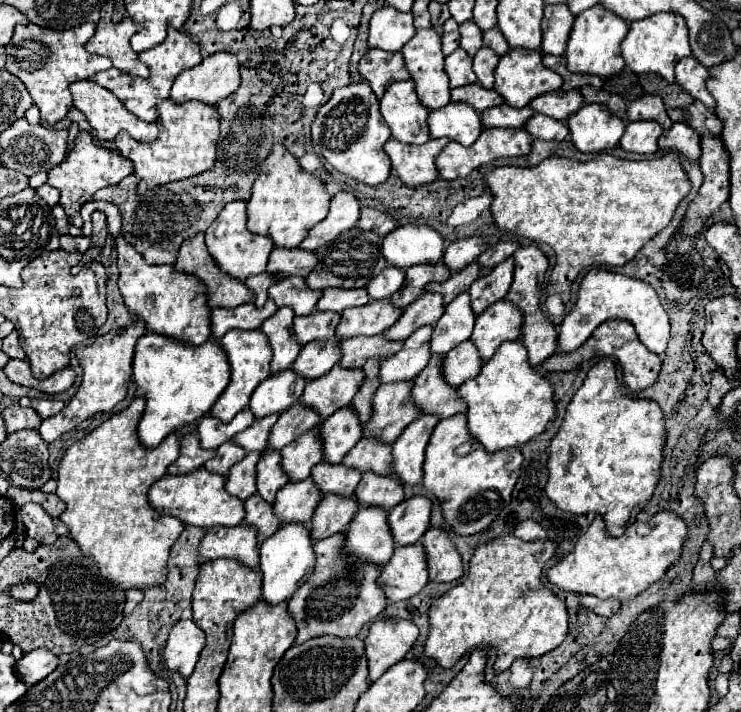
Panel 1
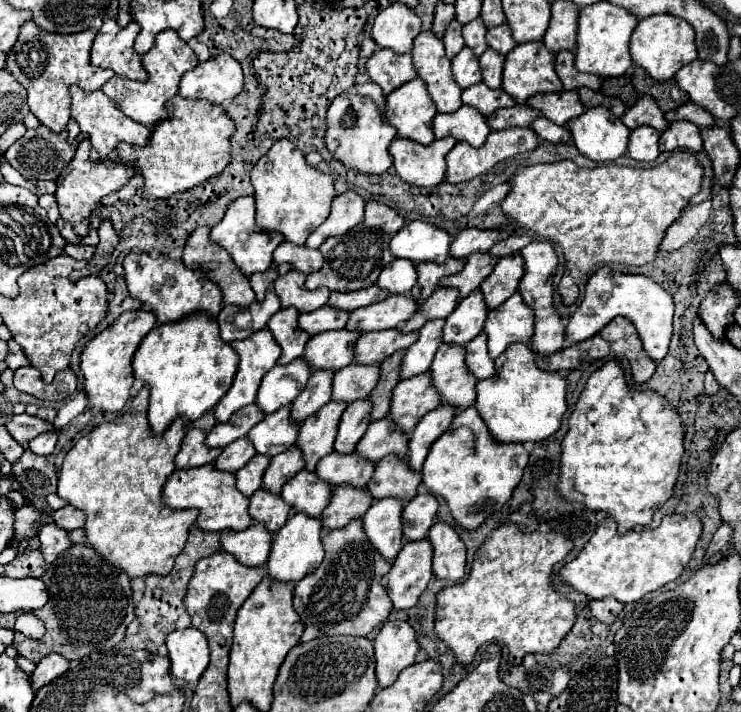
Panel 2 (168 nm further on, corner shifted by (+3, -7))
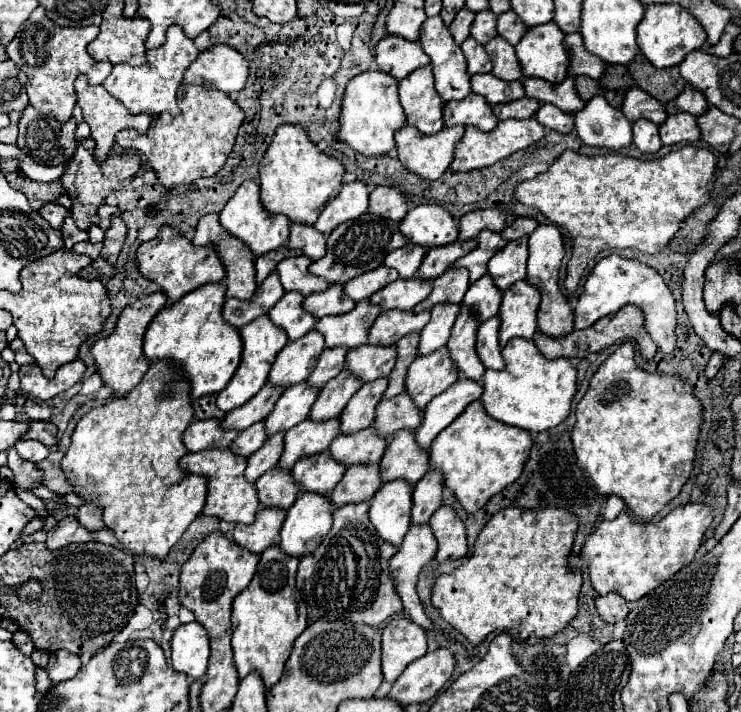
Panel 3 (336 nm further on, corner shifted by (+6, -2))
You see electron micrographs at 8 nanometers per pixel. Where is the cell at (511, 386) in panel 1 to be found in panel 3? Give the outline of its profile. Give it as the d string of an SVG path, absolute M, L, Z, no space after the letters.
M509 340L503 348L505 368L499 372L485 372L483 376L483 406L485 412L509 426L529 432L543 432L561 424L569 412L577 392L577 368L569 358L547 360L531 340Z

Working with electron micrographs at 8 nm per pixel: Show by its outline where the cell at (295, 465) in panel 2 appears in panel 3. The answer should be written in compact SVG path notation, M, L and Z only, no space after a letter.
M339 418L315 422L303 420L285 434L285 450L279 460L283 470L291 470L299 458L313 456L329 448L329 444L339 436Z

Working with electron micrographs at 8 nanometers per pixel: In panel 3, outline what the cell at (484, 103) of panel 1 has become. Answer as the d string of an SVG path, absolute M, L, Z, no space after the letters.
M475 74L471 76L471 86L473 86L473 92L485 96L489 104L511 102L525 96L521 80L507 82L507 80L497 78L495 74Z

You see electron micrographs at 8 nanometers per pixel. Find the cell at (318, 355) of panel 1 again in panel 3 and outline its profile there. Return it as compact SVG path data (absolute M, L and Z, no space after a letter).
M369 298L357 302L357 306L341 316L325 316L315 324L315 330L319 330L325 336L325 346L347 346L349 350L361 346L367 342L369 328L373 326L375 318L379 316L377 304L373 304Z

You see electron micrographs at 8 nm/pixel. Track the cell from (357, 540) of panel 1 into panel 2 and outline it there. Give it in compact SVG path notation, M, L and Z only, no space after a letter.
M374 501L370 509L362 515L368 541L390 563L396 559L402 547L402 507L402 501Z

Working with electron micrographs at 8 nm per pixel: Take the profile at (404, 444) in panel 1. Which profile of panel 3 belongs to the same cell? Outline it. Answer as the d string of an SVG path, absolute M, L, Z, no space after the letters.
M459 378L449 390L439 394L425 410L423 424L417 430L417 442L423 448L429 448L435 436L447 428L471 402L479 400L483 394L483 386L469 378Z

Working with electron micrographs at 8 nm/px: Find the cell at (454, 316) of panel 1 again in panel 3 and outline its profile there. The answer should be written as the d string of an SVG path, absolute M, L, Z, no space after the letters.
M485 274L481 280L469 286L463 298L463 306L469 306L475 312L477 320L483 322L497 316L501 300L503 300L503 292L493 284L493 278Z

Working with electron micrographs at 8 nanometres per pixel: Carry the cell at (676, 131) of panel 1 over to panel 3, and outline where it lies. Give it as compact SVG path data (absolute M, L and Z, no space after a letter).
M673 114L669 116L661 128L661 142L671 146L671 144L679 144L679 142L695 142L699 140L699 126L693 114Z

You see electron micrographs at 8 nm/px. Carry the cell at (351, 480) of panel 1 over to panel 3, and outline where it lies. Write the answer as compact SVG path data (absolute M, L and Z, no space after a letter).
M375 426L355 434L339 434L329 446L333 458L345 466L375 464L381 460L385 448L387 440L375 430Z

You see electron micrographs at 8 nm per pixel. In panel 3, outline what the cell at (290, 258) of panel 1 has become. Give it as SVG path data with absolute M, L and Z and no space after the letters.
M293 222L287 246L301 248L305 256L309 256L311 260L319 260L327 252L327 236L323 232L319 232L315 226Z

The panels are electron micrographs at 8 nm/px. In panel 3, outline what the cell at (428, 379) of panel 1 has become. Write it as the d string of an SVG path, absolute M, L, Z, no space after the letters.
M461 308L461 314L457 316L457 322L453 326L451 338L447 342L447 348L451 352L451 358L459 372L463 372L469 380L479 380L485 374L485 366L481 364L477 352L475 352L475 338L477 338L477 318L469 308Z

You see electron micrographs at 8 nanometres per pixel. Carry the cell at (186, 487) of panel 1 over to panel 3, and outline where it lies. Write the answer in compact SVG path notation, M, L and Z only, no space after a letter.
M209 448L205 452L189 452L181 458L181 468L193 474L203 474L209 480L207 502L203 508L205 516L217 516L227 522L253 524L259 510L259 496L255 484L245 480L247 458L233 454L229 448Z

